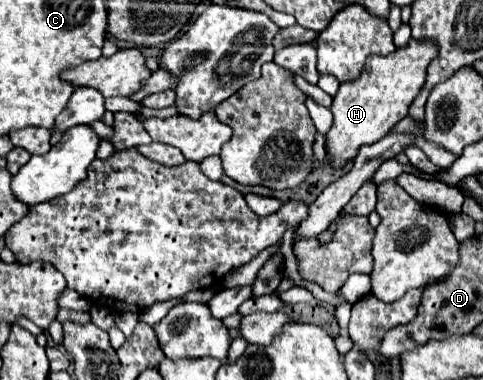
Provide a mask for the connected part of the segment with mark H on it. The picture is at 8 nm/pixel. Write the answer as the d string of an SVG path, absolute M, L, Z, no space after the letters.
M409 40L407 46L397 48L387 56L371 56L363 66L357 80L339 86L333 98L333 126L327 134L325 150L331 156L331 164L341 168L345 162L357 156L357 150L365 144L373 144L387 136L393 126L407 116L411 100L423 88L423 76L427 76L427 64L435 60L435 44L419 44L419 40Z

